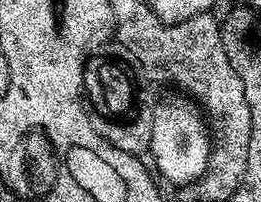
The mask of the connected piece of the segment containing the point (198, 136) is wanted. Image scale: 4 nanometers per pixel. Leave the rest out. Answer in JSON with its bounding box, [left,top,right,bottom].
[149,97,211,185]

